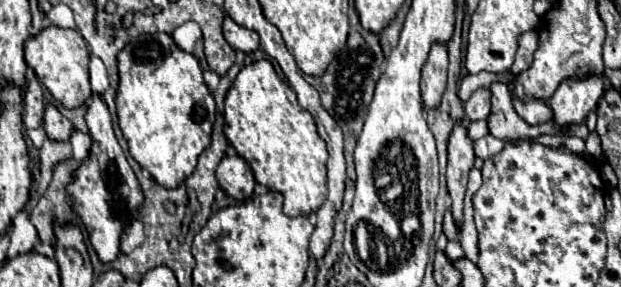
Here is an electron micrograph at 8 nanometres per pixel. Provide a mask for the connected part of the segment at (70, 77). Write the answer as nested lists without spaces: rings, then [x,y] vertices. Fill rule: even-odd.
[[[58,26],[44,28],[38,36],[26,40],[24,58],[26,64],[36,72],[38,80],[64,106],[68,108],[82,106],[92,96],[92,88],[88,80],[88,44],[78,30],[64,30]]]

